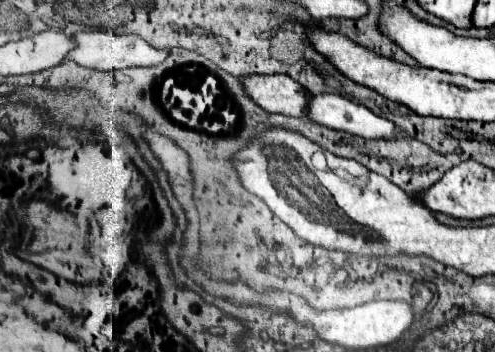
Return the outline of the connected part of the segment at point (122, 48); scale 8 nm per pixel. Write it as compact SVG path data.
M93 30L93 32L79 32L73 38L77 40L77 48L69 54L69 60L77 62L81 66L87 66L87 68L97 68L97 70L109 70L111 72L111 70L131 68L131 66L157 66L169 56L169 50L157 50L157 48L149 46L137 34L119 36L113 32Z

